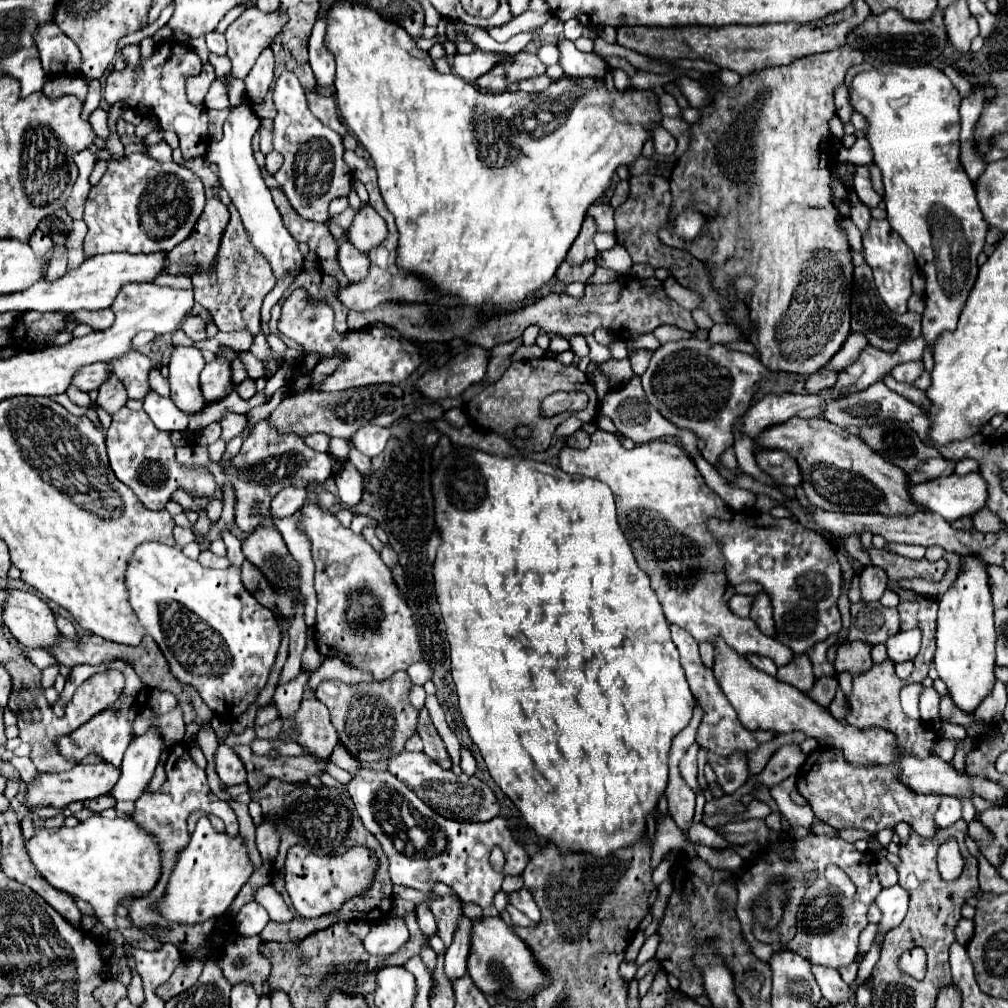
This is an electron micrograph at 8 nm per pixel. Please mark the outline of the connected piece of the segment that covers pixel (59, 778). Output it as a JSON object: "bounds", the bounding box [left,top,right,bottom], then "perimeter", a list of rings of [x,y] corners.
{"bounds":[27,764,121,808],"perimeter":[[[79,764],[73,766],[69,772],[61,774],[39,774],[31,784],[27,792],[27,804],[29,806],[53,806],[53,808],[65,808],[67,804],[75,800],[91,800],[103,794],[109,794],[111,788],[117,784],[121,776],[121,770],[113,764]]]}

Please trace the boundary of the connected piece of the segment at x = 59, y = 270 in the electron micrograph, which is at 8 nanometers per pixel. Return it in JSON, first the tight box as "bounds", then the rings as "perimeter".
{"bounds":[47,248,67,280],"perimeter":[[[61,248],[61,256],[55,256],[55,260],[49,266],[47,272],[47,280],[59,280],[59,276],[63,276],[67,270],[67,248]]]}

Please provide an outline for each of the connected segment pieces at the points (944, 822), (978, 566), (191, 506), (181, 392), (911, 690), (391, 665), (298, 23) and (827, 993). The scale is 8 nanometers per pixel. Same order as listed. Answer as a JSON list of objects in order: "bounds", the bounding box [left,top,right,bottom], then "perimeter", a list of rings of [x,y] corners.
[{"bounds":[935,796,961,828],"perimeter":[[[945,796],[935,814],[935,822],[939,828],[949,828],[957,820],[961,820],[961,802],[951,796]]]},{"bounds":[933,556,995,714],"perimeter":[[[977,556],[963,558],[963,572],[959,572],[953,586],[939,600],[937,650],[933,662],[939,678],[947,686],[947,694],[961,712],[973,714],[995,686],[993,602],[985,562]]]},{"bounds":[175,492,209,510],"perimeter":[[[175,492],[175,500],[185,508],[185,510],[199,510],[205,508],[209,504],[209,500],[195,500],[193,496],[189,496],[187,492]]]},{"bounds":[169,348,207,414],"perimeter":[[[175,348],[169,362],[171,400],[185,414],[201,414],[207,408],[207,400],[195,384],[195,348]]]},{"bounds":[901,684,923,722],"perimeter":[[[907,684],[901,690],[901,706],[903,706],[903,712],[909,714],[911,718],[919,720],[919,722],[923,722],[921,716],[919,716],[919,708],[917,708],[917,698],[919,698],[921,690],[923,690],[921,684]]]},{"bounds":[299,502,421,682],"perimeter":[[[315,502],[303,504],[299,508],[299,530],[311,540],[311,554],[315,562],[315,590],[317,590],[317,622],[315,622],[315,644],[323,656],[333,656],[343,660],[351,668],[369,672],[373,680],[381,682],[391,678],[399,670],[407,670],[411,664],[421,660],[421,646],[415,628],[411,608],[405,598],[399,594],[391,570],[381,560],[379,552],[351,528],[341,526],[341,522],[331,514],[319,508]]]},{"bounds":[273,2,319,90],"perimeter":[[[299,2],[295,8],[289,8],[289,22],[285,24],[283,32],[273,42],[275,52],[275,76],[281,72],[291,70],[297,74],[303,90],[315,90],[315,76],[309,66],[307,56],[307,42],[317,20],[319,4],[303,4]]]},{"bounds":[811,964,851,1004],"perimeter":[[[811,964],[811,972],[819,984],[819,990],[823,994],[823,998],[837,1002],[837,1004],[845,1004],[851,996],[851,988],[841,980],[839,972],[835,968],[827,968],[827,966],[817,966]]]}]

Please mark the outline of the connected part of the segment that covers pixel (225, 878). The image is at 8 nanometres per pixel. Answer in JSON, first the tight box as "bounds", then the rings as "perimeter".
{"bounds":[157,816,253,924],"perimeter":[[[201,816],[197,828],[191,836],[191,842],[185,850],[179,852],[179,860],[169,878],[167,892],[157,904],[157,910],[173,922],[199,924],[209,918],[221,916],[227,912],[241,886],[251,878],[253,864],[245,846],[243,836],[229,836],[227,832],[217,832],[207,816]]]}

